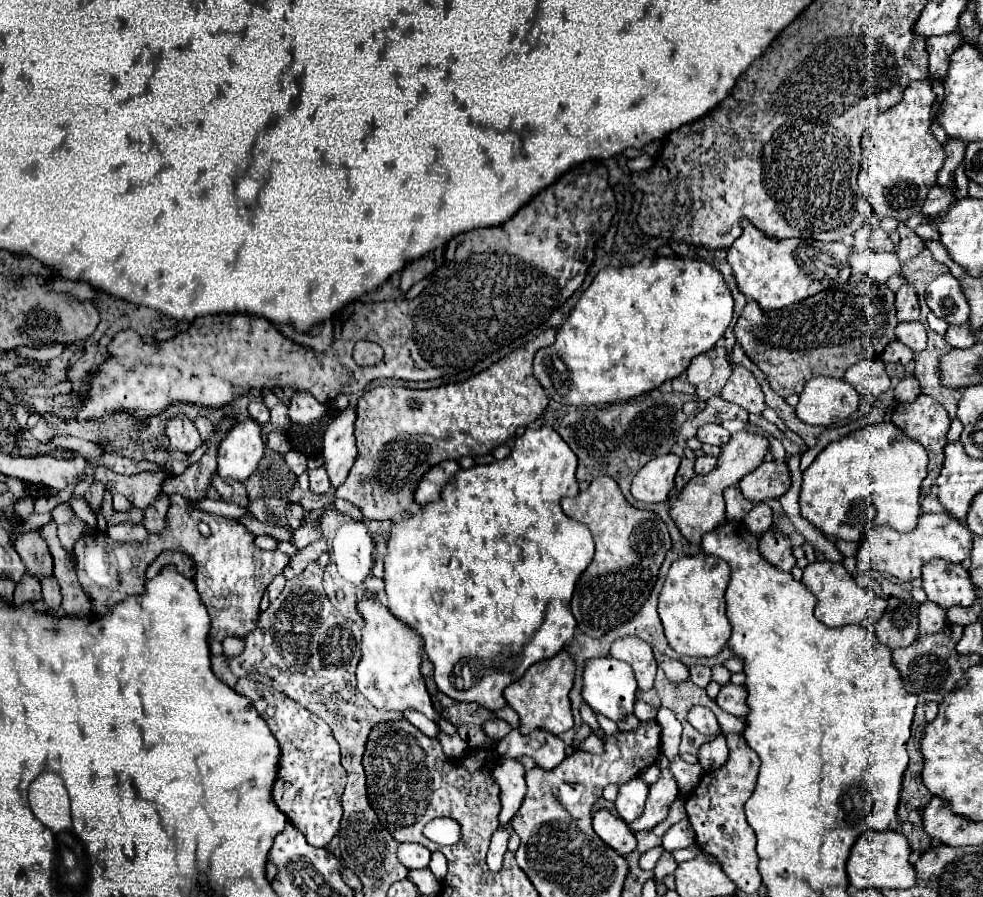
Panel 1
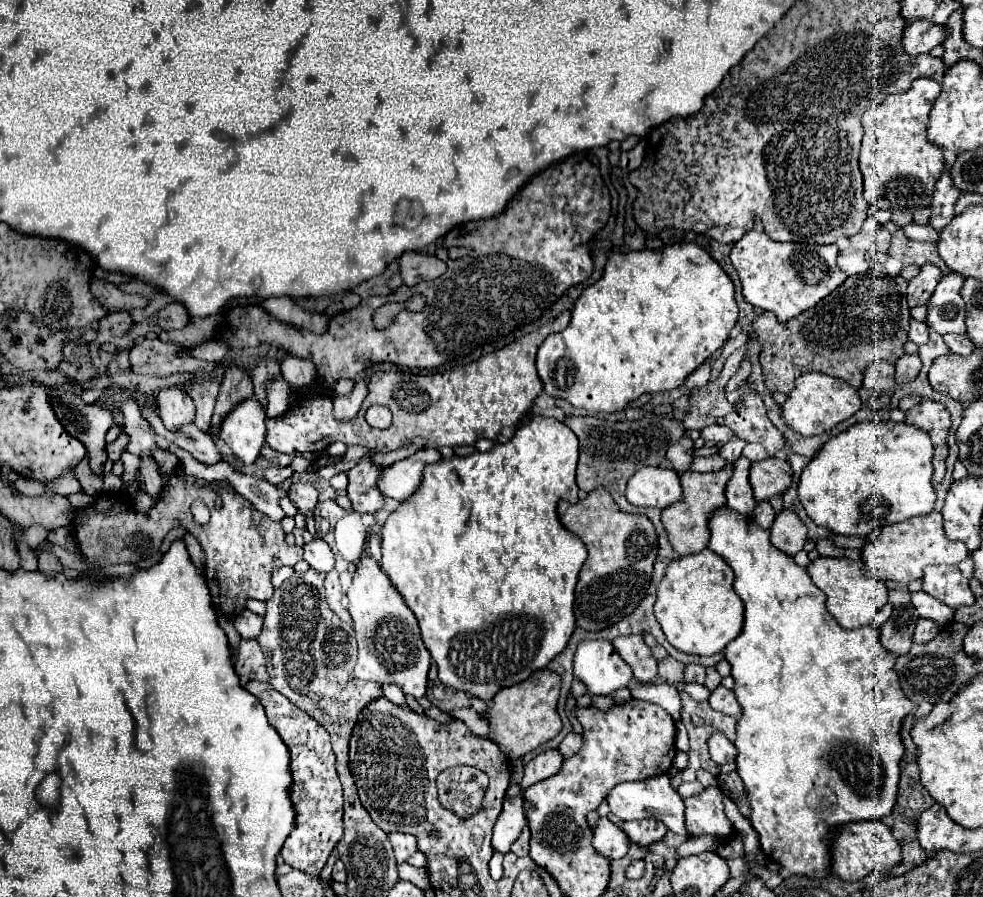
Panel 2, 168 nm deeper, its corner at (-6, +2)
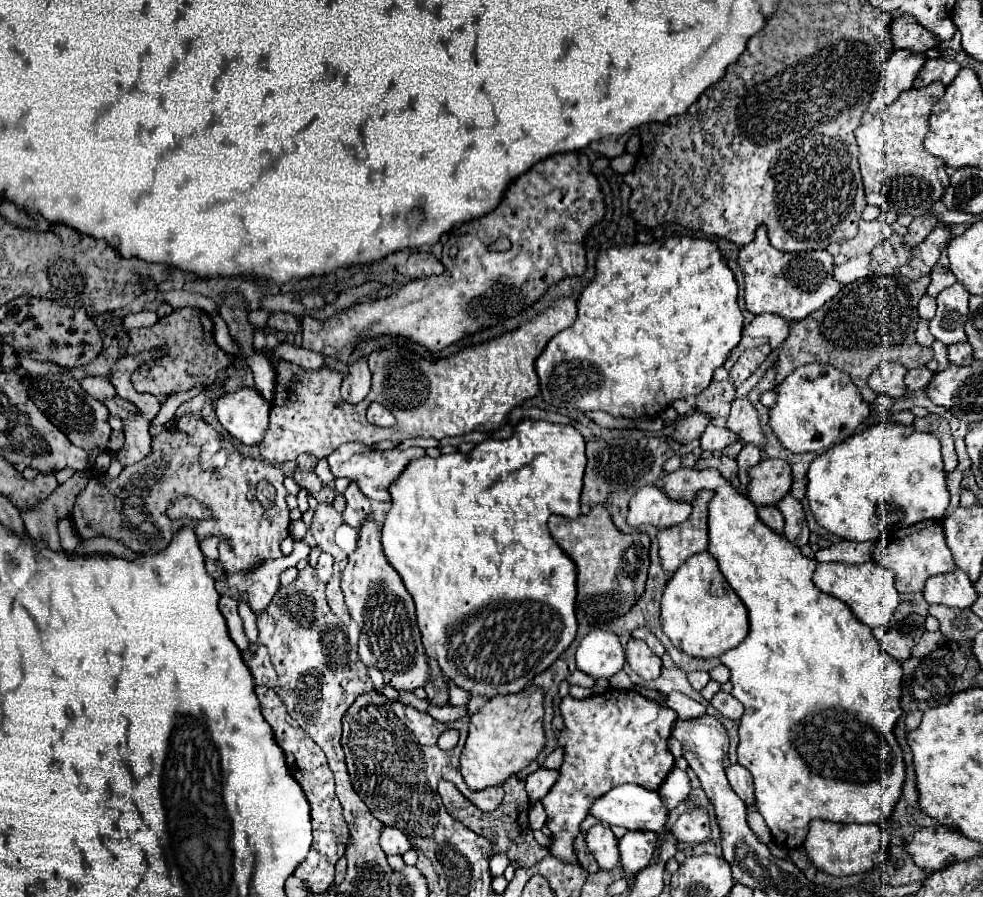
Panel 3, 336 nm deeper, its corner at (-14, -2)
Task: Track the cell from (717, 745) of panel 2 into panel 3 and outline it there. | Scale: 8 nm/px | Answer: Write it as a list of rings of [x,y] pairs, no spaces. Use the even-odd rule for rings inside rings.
[[[729,765],[727,769],[727,779],[731,789],[741,797],[741,801],[751,807],[755,805],[755,789],[753,789],[753,777],[747,769],[743,769],[741,765]]]

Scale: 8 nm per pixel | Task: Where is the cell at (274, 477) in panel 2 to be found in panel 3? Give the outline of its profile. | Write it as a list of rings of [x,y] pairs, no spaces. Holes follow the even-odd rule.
[[[185,413],[177,421],[177,431],[163,431],[151,439],[151,453],[145,459],[141,459],[135,465],[123,467],[123,471],[115,479],[111,479],[109,475],[91,477],[89,483],[85,485],[85,489],[77,495],[75,509],[73,509],[73,523],[75,523],[81,539],[91,539],[91,537],[101,535],[101,537],[121,541],[131,551],[147,551],[147,549],[159,551],[159,549],[165,549],[169,545],[171,537],[181,529],[181,525],[185,525],[185,521],[181,521],[181,519],[171,521],[167,517],[165,509],[169,507],[173,497],[191,495],[213,511],[213,521],[197,521],[197,523],[193,521],[197,537],[205,539],[211,535],[221,535],[223,551],[219,549],[219,561],[223,563],[227,573],[235,573],[241,569],[253,569],[255,565],[259,565],[265,559],[281,557],[279,545],[289,535],[287,529],[291,523],[289,507],[285,503],[287,489],[283,485],[283,479],[285,479],[285,475],[279,467],[251,459],[251,457],[243,457],[239,453],[239,449],[235,447],[235,443],[229,441],[225,435],[221,435],[215,427],[205,423],[201,415]],[[261,479],[267,479],[277,489],[275,505],[269,509],[263,509],[257,503],[255,493],[253,493],[257,481],[261,481]]]

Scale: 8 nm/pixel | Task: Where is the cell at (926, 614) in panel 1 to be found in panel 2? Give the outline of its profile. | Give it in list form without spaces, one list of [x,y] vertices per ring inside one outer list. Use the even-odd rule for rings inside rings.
[[[919,619],[917,627],[915,627],[915,635],[913,635],[913,641],[915,643],[927,643],[931,641],[939,631],[941,631],[941,623],[933,621],[933,619]]]

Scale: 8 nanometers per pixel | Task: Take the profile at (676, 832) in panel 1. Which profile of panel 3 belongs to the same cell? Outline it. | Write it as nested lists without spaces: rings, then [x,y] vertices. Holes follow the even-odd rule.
[[[633,783],[619,785],[615,789],[611,789],[609,793],[605,793],[603,797],[599,797],[591,805],[589,815],[593,815],[595,819],[599,819],[601,823],[607,823],[607,825],[619,825],[629,831],[653,831],[659,835],[667,829],[667,819],[669,819],[669,813],[665,811],[665,803],[659,797],[659,793],[643,789]]]

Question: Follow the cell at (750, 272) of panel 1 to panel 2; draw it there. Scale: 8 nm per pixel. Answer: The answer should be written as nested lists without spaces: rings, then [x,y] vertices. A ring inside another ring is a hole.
[[[755,219],[751,231],[733,245],[731,263],[741,277],[745,301],[753,307],[775,313],[781,323],[817,305],[823,297],[827,297],[847,279],[847,275],[837,265],[837,245],[775,243],[771,241],[771,237],[767,237],[759,219]],[[765,265],[771,265],[771,269]]]

